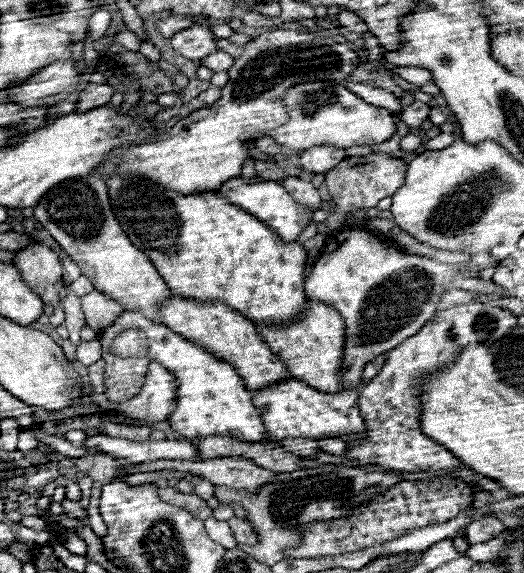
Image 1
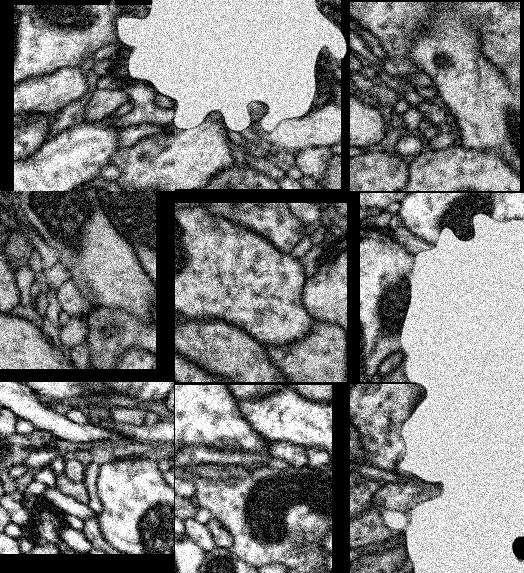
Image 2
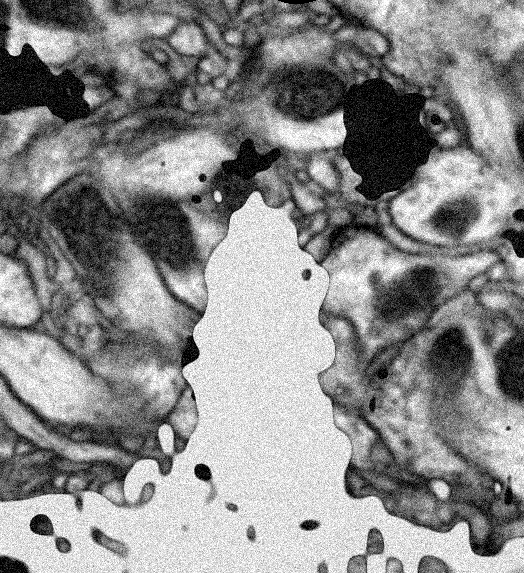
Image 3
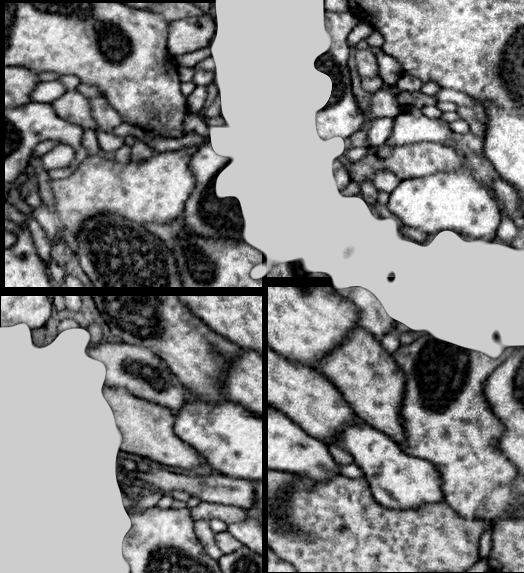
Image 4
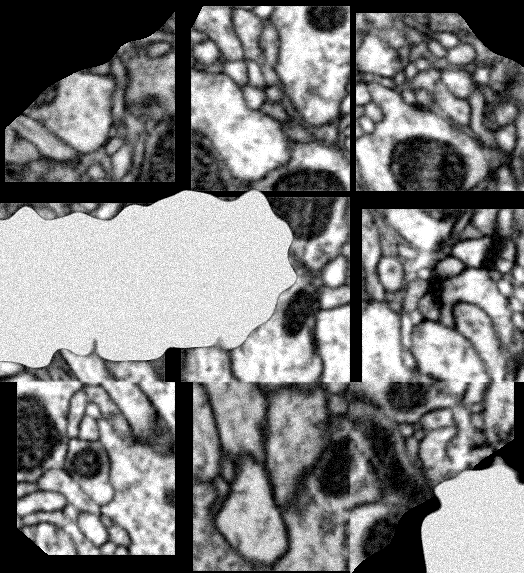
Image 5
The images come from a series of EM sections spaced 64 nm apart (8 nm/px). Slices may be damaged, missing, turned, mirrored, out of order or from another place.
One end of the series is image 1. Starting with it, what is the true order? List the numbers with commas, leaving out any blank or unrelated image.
1, 2, 3, 4, 5

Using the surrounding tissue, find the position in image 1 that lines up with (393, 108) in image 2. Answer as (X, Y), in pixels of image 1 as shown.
(397, 106)

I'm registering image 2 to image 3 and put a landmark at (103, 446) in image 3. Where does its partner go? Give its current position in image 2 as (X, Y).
(102, 426)

